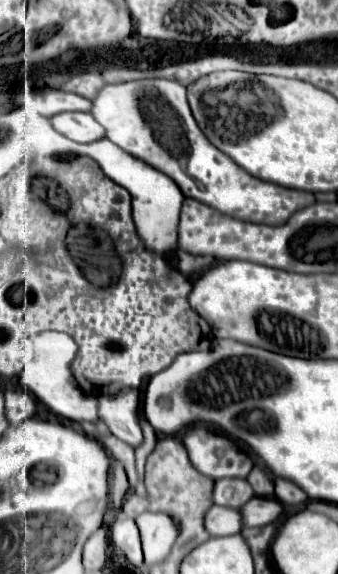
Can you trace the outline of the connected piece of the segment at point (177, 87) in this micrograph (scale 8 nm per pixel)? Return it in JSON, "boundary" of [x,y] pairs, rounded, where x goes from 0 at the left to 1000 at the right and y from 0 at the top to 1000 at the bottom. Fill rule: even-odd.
{"boundary":[[[414,138],[308,148],[272,176],[266,197],[308,221],[314,242],[497,305],[538,329],[544,343],[586,347],[663,375],[746,389],[834,392],[864,371],[929,354],[923,336],[769,315],[621,253],[568,204],[550,152],[515,138]]]}

